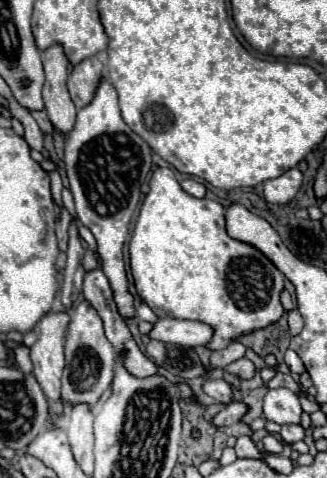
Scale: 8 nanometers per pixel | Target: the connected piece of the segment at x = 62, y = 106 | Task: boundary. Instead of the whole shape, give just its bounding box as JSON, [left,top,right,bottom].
[41,44,77,134]

